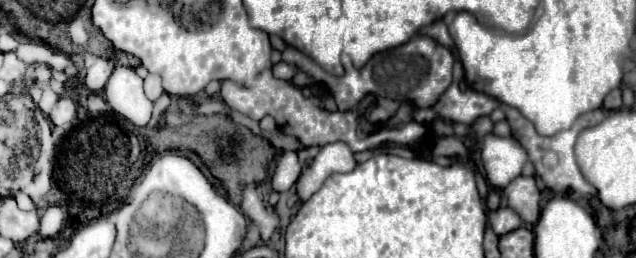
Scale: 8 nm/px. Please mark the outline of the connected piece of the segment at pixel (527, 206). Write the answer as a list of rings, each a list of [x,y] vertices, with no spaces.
[[[518,176],[504,188],[508,206],[514,208],[526,224],[536,224],[540,218],[540,190],[534,176]]]

